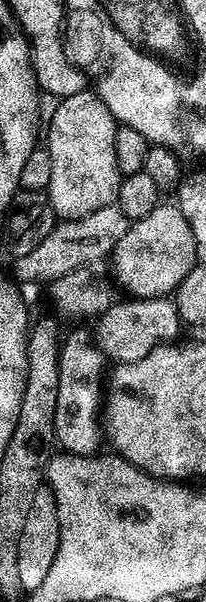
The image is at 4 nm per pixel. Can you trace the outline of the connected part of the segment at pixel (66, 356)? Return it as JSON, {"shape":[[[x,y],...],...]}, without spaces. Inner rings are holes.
{"shape":[[[73,330],[69,335],[64,335],[60,343],[60,359],[58,362],[58,390],[56,393],[57,407],[53,410],[56,422],[55,442],[66,454],[87,454],[96,455],[103,446],[103,430],[99,425],[99,398],[97,393],[102,393],[103,379],[107,374],[107,359],[104,352],[98,348],[96,341],[85,330]]]}

